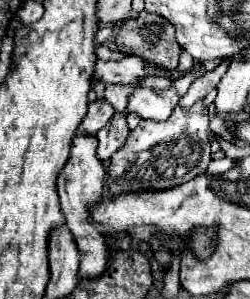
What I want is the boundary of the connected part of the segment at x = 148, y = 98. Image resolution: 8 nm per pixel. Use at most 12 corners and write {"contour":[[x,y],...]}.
{"contour":[[193,79],[173,81],[173,89],[135,87],[125,113],[163,121],[187,93]]}

